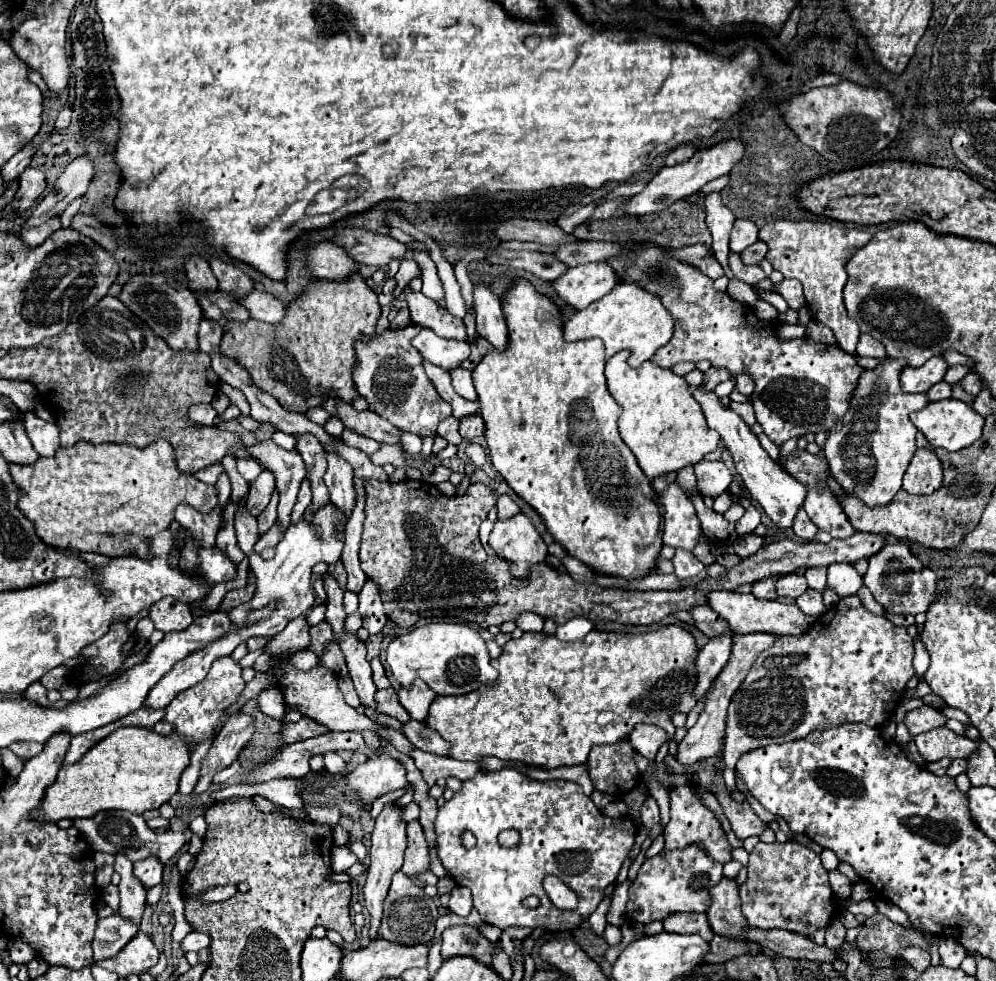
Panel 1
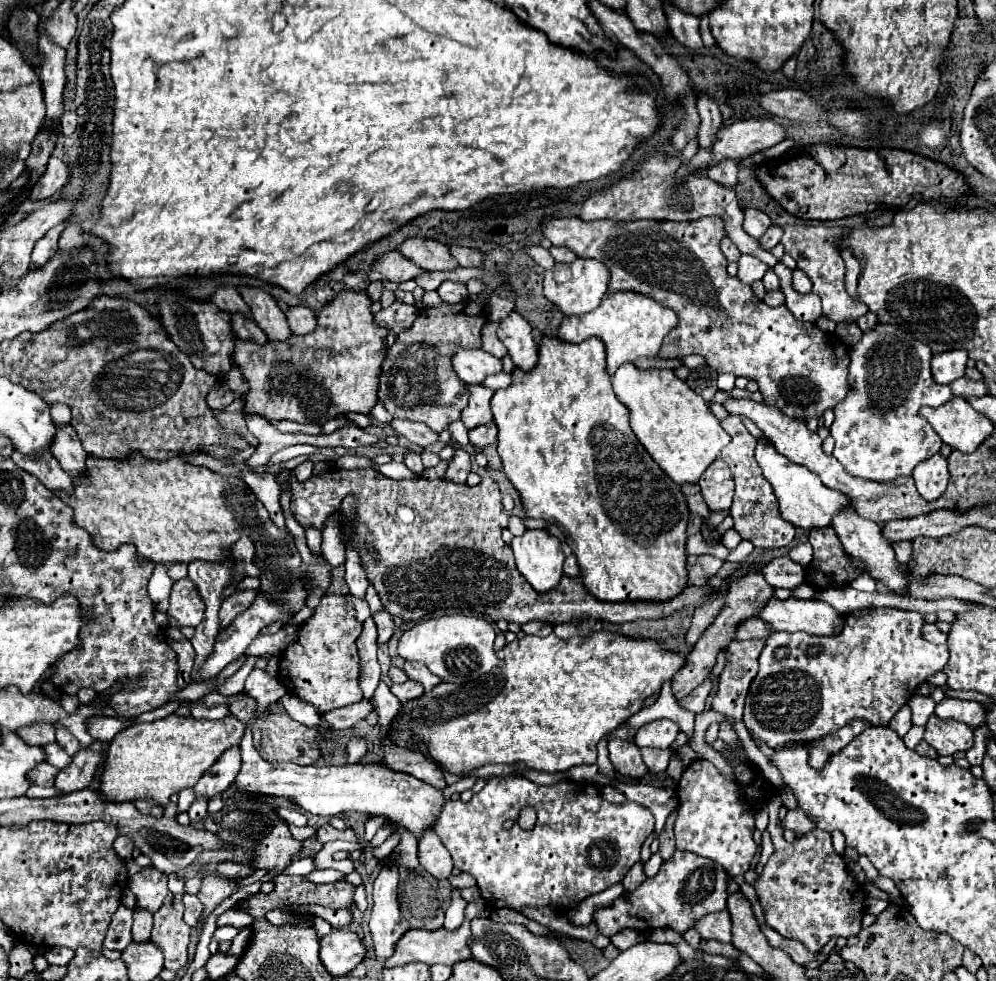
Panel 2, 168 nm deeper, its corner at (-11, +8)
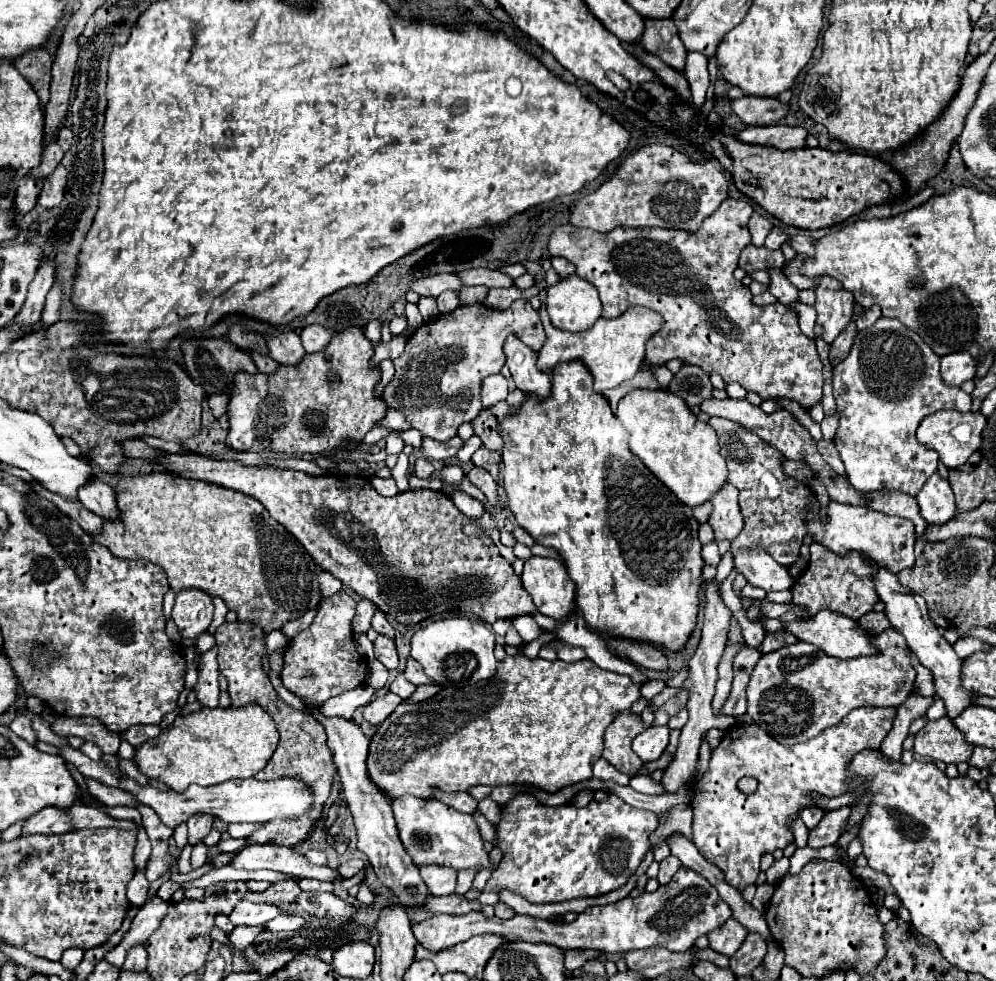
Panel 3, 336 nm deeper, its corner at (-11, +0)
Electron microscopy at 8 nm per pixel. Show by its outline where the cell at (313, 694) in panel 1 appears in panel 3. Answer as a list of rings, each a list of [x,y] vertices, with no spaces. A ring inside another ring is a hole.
[[[344,591],[322,601],[314,623],[298,633],[284,651],[284,669],[280,673],[282,683],[288,691],[298,695],[308,705],[322,705],[326,699],[336,697],[344,691],[364,685],[368,673],[368,661],[356,651],[352,617],[356,601]]]

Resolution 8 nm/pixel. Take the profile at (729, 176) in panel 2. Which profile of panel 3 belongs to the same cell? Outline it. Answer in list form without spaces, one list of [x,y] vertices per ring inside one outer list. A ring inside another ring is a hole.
[[[688,51],[686,55],[686,67],[684,67],[684,75],[690,83],[690,91],[692,91],[692,105],[696,109],[700,109],[706,101],[706,91],[710,87],[710,75],[708,75],[708,59],[702,53],[694,53]]]

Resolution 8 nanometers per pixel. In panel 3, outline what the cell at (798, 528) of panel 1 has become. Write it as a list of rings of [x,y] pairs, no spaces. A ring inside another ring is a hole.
[[[812,543],[808,567],[802,571],[802,575],[796,579],[796,583],[792,587],[794,603],[806,605],[808,615],[816,615],[822,609],[830,609],[840,615],[858,619],[864,613],[872,611],[874,603],[878,601],[878,595],[870,581],[872,571],[874,569],[870,567],[870,563],[866,565],[866,561],[860,557],[860,553],[850,551],[846,555],[836,555],[828,549],[824,549],[822,545]]]

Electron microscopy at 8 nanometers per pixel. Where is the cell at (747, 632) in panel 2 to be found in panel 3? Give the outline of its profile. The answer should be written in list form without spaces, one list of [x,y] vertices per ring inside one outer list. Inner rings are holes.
[[[774,631],[774,633],[766,633],[764,641],[760,643],[758,651],[760,653],[772,653],[784,645],[790,645],[790,643],[796,643],[798,639],[794,639],[792,633],[786,633],[786,631]]]

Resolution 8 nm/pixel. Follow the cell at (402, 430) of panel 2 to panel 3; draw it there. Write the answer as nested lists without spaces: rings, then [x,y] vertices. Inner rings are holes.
[[[458,435],[452,437],[450,441],[446,441],[446,443],[440,443],[440,441],[434,441],[434,439],[430,439],[430,437],[424,437],[420,451],[422,451],[428,459],[442,459],[442,461],[444,461],[444,459],[454,457],[460,447],[462,447],[462,439],[460,439]]]

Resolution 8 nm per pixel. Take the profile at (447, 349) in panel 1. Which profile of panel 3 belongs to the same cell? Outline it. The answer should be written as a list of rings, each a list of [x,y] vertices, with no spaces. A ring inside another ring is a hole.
[[[498,373],[498,375],[490,375],[490,377],[482,379],[480,395],[482,395],[482,405],[484,405],[484,407],[490,407],[490,405],[506,399],[506,395],[508,395],[506,377]]]

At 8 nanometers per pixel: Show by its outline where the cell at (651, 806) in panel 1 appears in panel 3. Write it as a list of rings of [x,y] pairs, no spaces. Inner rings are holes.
[[[668,857],[668,859],[664,859],[662,863],[660,863],[660,873],[658,873],[658,881],[660,881],[660,885],[664,885],[664,883],[668,883],[670,879],[672,879],[672,875],[680,869],[680,861],[678,859],[674,859],[674,857]]]

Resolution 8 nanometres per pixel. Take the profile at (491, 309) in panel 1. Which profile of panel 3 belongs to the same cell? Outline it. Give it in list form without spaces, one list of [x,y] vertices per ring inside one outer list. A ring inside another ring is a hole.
[[[510,335],[504,343],[506,365],[510,367],[512,379],[522,393],[534,393],[538,397],[548,397],[550,393],[550,373],[536,369],[538,353],[524,345],[518,337]]]

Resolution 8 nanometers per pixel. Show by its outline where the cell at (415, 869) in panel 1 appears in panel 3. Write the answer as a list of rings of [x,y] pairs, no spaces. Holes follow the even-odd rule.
[[[422,865],[420,875],[422,875],[422,879],[428,885],[428,891],[432,895],[442,897],[442,895],[454,893],[456,873],[448,865],[446,867],[442,867],[442,865]]]

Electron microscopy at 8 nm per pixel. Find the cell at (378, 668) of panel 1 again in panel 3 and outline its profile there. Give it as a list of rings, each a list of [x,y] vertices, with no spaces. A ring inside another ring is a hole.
[[[398,677],[398,679],[394,679],[392,683],[390,683],[390,687],[388,687],[392,693],[396,693],[396,695],[400,695],[402,699],[408,699],[410,697],[410,693],[414,693],[414,685],[410,683],[410,681],[406,681],[404,677]]]

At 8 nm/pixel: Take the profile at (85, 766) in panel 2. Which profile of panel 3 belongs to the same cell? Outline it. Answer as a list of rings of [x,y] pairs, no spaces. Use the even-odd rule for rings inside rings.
[[[74,801],[70,809],[58,809],[58,807],[46,807],[34,817],[30,817],[22,829],[22,835],[32,833],[68,833],[74,829],[84,827],[120,827],[131,830],[137,834],[134,821],[118,821],[108,817],[102,811],[92,811],[84,803]]]

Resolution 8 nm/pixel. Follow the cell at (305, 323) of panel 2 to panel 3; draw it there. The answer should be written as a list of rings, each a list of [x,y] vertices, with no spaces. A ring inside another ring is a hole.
[[[306,325],[300,333],[300,339],[302,339],[302,345],[308,353],[314,353],[314,351],[322,351],[328,341],[332,337],[332,331],[330,329],[324,329],[322,325]]]

